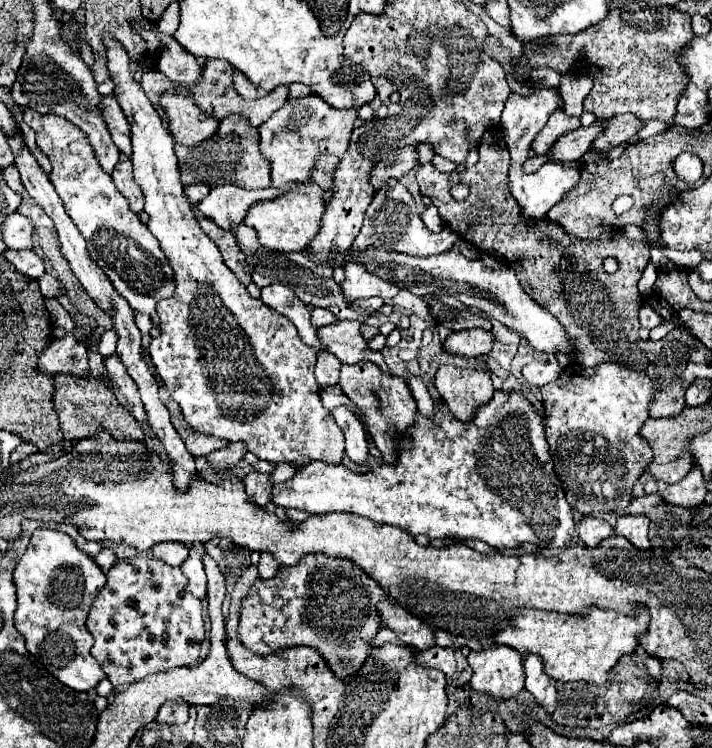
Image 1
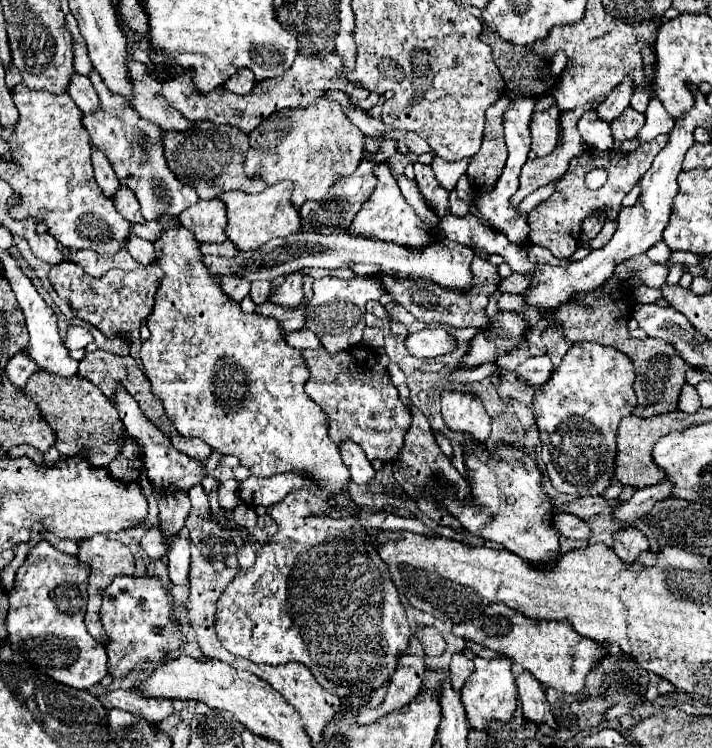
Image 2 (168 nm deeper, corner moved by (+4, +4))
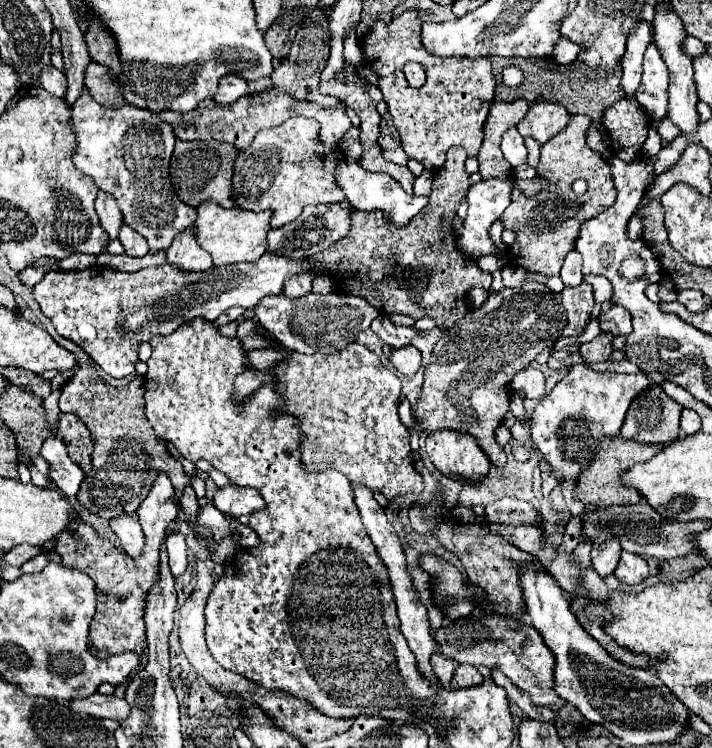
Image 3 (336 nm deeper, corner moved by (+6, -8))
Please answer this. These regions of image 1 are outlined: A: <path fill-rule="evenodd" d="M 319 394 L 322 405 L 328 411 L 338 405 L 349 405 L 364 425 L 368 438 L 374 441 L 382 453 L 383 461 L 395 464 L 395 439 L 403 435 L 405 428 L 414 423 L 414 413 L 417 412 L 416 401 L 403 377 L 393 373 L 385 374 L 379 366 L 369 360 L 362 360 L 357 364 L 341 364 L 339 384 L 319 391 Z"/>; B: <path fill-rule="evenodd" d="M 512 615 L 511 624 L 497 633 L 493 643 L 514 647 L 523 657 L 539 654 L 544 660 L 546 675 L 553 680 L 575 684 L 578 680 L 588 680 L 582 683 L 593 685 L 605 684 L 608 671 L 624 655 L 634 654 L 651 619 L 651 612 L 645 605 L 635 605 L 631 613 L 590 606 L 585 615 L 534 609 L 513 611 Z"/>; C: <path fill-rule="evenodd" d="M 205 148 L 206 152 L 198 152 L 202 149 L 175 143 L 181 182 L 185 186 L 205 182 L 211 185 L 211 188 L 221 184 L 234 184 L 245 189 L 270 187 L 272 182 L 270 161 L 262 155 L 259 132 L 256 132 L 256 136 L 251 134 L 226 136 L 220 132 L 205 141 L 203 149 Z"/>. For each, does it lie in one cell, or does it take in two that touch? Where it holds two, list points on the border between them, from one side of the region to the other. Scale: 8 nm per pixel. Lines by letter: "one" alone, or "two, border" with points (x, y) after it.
A: two, border (339, 384), (340, 389), (359, 412), (359, 417)
B: one
C: one

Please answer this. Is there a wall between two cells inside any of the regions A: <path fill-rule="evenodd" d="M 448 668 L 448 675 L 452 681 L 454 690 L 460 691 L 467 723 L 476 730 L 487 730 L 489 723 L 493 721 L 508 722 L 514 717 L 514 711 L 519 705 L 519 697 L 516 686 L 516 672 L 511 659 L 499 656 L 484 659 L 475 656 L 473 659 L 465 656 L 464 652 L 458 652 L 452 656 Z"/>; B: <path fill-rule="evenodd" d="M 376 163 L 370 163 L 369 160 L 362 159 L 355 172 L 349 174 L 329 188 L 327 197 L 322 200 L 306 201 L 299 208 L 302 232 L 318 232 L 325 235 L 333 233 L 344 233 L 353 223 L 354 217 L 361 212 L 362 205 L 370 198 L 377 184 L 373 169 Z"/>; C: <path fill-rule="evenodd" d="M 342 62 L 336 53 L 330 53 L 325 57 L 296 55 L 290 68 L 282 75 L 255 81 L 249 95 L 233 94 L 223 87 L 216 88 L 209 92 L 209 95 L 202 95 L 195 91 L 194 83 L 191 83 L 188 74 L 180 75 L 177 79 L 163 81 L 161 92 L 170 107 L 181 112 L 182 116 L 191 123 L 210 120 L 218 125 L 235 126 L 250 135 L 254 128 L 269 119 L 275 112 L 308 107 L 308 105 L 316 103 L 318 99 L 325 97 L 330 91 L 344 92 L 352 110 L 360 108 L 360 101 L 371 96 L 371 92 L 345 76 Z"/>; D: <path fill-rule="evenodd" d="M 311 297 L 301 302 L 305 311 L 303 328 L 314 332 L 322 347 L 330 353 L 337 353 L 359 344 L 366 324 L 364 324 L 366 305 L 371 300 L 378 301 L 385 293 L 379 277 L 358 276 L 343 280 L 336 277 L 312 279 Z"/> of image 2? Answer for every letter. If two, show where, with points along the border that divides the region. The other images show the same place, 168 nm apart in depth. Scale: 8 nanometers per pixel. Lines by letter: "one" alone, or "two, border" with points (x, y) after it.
A: two, border (473, 659), (474, 669), (461, 685), (460, 690)
B: one
C: one
D: one

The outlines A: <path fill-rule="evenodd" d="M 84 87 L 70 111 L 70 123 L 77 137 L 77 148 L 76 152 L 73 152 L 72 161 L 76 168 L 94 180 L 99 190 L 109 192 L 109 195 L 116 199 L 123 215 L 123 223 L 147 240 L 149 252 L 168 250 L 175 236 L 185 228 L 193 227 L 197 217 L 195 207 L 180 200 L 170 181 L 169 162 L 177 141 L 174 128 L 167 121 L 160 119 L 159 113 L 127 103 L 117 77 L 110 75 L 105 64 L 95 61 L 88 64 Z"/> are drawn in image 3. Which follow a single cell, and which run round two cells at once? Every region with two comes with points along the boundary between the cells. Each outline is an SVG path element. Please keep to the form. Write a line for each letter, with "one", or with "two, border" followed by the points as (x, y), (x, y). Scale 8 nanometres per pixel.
A: two, border (85, 86), (91, 97), (104, 105), (115, 108), (127, 104)

